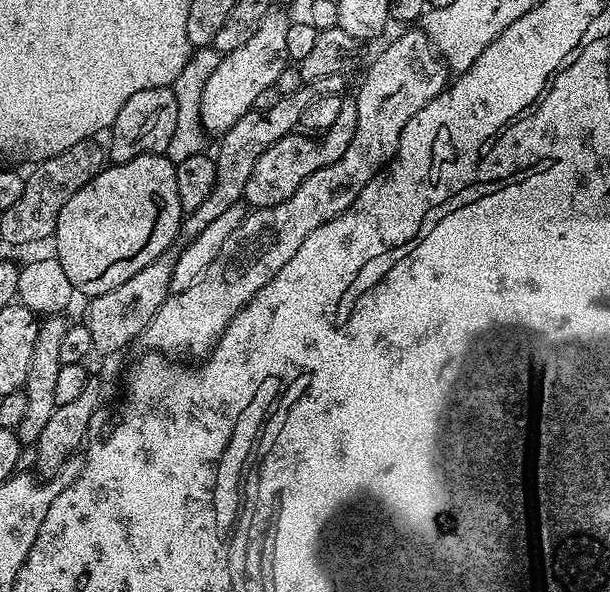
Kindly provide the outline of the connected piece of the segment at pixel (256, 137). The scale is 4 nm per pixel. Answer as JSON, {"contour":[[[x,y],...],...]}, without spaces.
{"contour":[[[344,73],[323,75],[314,81],[306,81],[299,91],[295,91],[295,95],[281,97],[279,103],[267,107],[267,111],[250,109],[247,115],[243,115],[243,119],[239,119],[239,123],[235,123],[235,127],[220,134],[221,146],[218,147],[217,153],[215,152],[215,187],[211,187],[211,195],[200,207],[184,214],[180,236],[191,239],[199,235],[199,231],[204,231],[213,220],[219,219],[219,215],[223,215],[227,207],[238,204],[245,196],[247,179],[251,179],[251,170],[255,168],[255,163],[259,163],[259,155],[263,155],[263,151],[267,151],[267,147],[271,147],[279,139],[290,136],[300,126],[303,110],[307,108],[307,103],[311,103],[311,99],[319,99],[319,95],[324,93],[344,94],[345,81],[347,77]]]}

